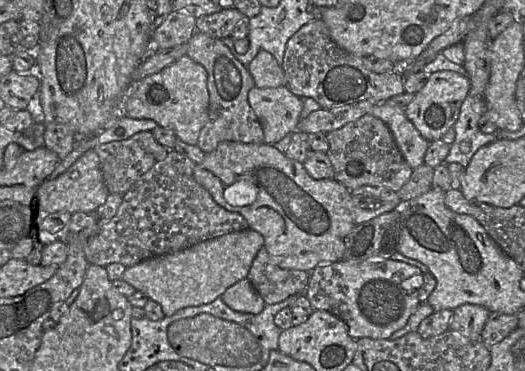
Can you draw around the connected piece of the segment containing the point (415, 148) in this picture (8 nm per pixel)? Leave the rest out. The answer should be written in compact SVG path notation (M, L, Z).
M379 103L369 114L381 119L388 126L403 157L412 169L424 164L424 157L430 142L408 119L403 108L388 103Z

